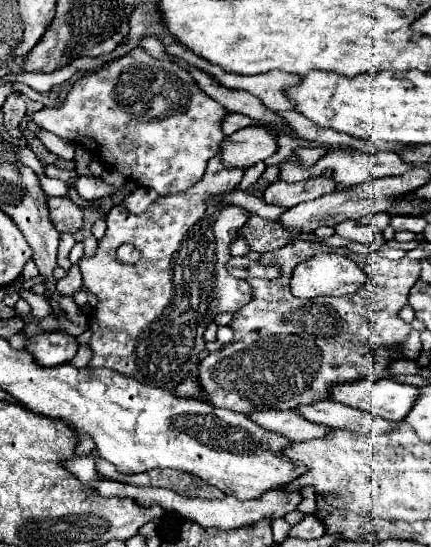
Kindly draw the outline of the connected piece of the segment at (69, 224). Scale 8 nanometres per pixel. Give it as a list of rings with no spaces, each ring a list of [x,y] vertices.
[[[49,197],[47,205],[57,231],[77,233],[83,227],[83,209],[79,209],[69,197]]]

